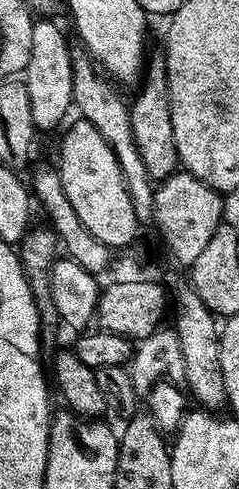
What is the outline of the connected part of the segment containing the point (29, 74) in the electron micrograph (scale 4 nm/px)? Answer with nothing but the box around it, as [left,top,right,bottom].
[23,20,73,131]

